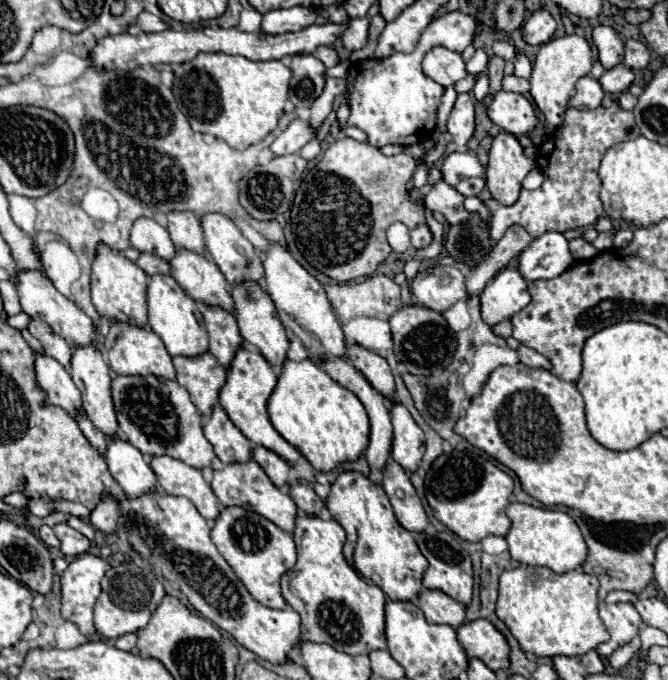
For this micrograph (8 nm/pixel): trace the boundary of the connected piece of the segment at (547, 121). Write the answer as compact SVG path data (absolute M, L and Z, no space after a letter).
M575 34L573 36L563 36L563 38L555 38L555 40L549 40L549 42L539 46L537 58L533 62L533 74L529 78L529 82L531 82L529 94L535 102L535 106L543 112L545 134L553 134L561 126L563 114L567 110L567 102L575 94L575 82L581 76L589 74L591 64L593 64L591 46L581 36L575 36Z

